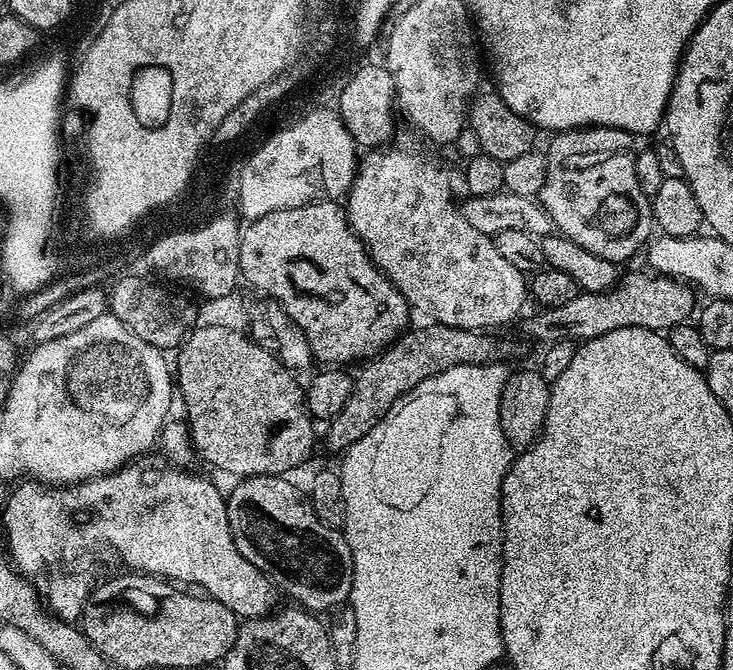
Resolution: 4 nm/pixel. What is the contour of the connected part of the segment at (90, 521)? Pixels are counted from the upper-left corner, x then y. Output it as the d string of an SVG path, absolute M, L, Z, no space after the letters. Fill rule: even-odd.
M125 466L107 472L105 476L95 476L92 480L67 486L41 486L30 479L17 483L4 508L4 532L8 535L6 552L12 567L25 578L36 578L43 568L56 568L59 564L72 564L87 556L113 552L128 567L125 569L169 582L185 580L188 584L197 584L200 587L197 589L222 602L222 606L229 608L238 618L269 615L277 593L272 581L238 554L228 531L228 513L222 510L226 504L225 493L220 493L206 477L184 472L188 470L176 466L136 467Z

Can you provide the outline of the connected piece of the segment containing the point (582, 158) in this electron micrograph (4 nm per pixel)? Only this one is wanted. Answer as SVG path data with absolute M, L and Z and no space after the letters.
M571 128L568 132L557 132L549 139L552 141L546 147L546 182L538 199L546 214L550 214L552 227L559 235L578 242L578 246L590 250L597 258L621 262L649 243L654 232L652 201L638 182L635 155L619 148L612 140L592 140L592 135L592 128Z

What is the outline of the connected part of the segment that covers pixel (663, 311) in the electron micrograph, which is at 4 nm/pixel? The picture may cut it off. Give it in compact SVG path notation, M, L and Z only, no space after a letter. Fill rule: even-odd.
M647 271L644 272L632 272L629 276L621 275L616 287L608 292L580 290L563 306L537 311L537 316L532 316L525 322L525 334L532 340L544 340L543 342L553 340L583 342L598 338L602 334L610 334L610 330L649 328L663 333L676 324L685 323L691 317L688 315L691 314L692 307L693 312L697 307L697 293L681 281L657 278Z

